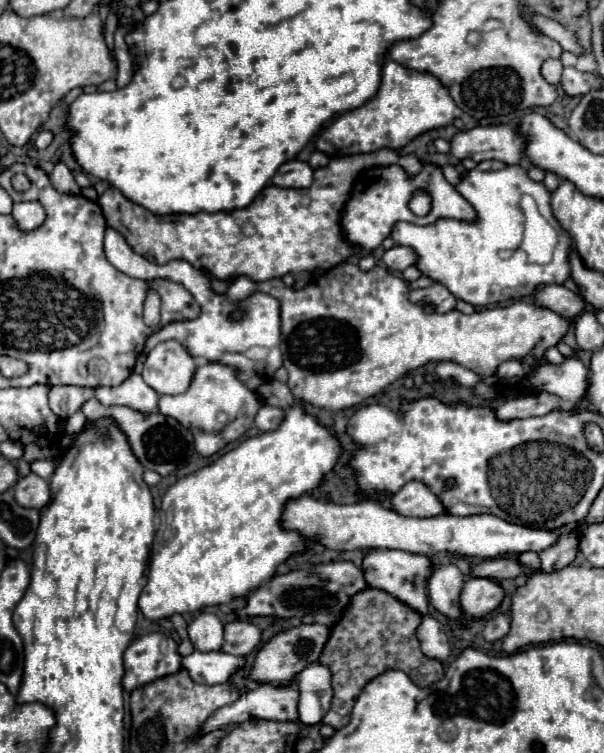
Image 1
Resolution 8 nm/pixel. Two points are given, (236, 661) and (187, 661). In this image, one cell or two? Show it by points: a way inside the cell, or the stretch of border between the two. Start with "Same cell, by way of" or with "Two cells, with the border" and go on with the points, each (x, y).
Same cell, by way of (217, 661)

